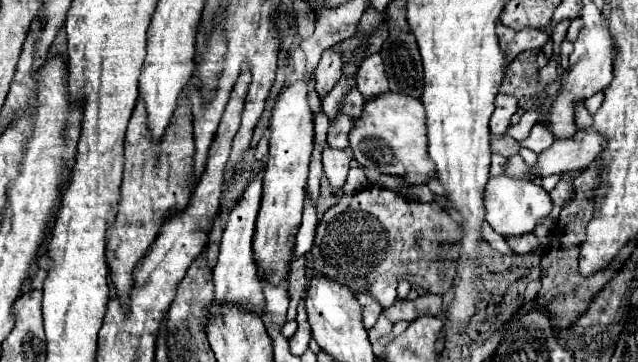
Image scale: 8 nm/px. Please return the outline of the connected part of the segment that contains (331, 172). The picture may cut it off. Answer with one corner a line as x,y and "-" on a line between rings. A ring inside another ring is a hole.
327,147
323,151
323,171
329,179
329,183
337,189
345,185
347,173
349,173
349,163
351,163
351,149
331,149

